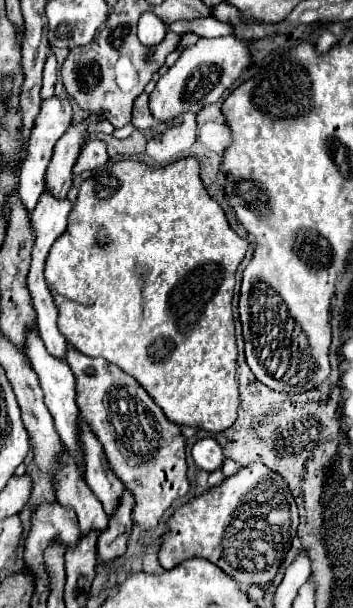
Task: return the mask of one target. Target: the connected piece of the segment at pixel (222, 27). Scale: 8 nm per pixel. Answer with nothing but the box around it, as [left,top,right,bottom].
[171,17,233,37]

